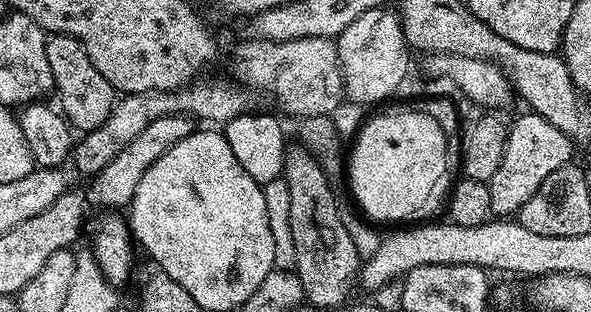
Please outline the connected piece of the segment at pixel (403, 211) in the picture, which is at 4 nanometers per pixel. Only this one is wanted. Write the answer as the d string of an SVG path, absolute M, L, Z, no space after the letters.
M418 108L393 110L390 114L377 114L357 134L353 151L347 154L347 174L353 198L361 205L360 213L366 219L377 222L397 222L393 224L417 224L434 217L437 209L442 209L443 199L450 189L450 179L445 179L449 170L450 139L431 117Z

